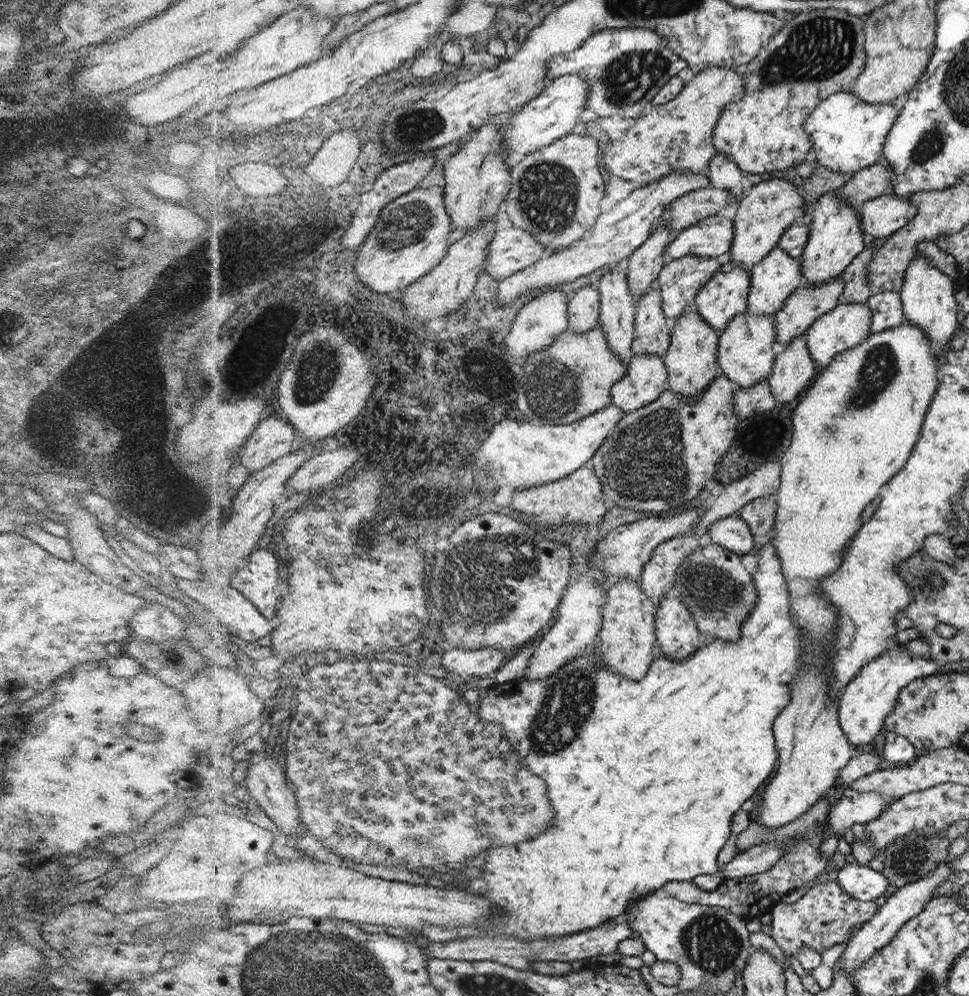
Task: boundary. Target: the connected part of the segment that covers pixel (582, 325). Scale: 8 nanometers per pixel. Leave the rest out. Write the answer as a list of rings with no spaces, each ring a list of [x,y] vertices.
[[[584,285],[569,299],[569,328],[584,334],[599,324],[600,297],[596,285]]]

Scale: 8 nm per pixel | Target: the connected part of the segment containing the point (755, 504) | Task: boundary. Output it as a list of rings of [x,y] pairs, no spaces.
[[[758,497],[745,504],[738,516],[746,521],[751,533],[764,536],[775,525],[777,508],[777,502],[773,497]]]

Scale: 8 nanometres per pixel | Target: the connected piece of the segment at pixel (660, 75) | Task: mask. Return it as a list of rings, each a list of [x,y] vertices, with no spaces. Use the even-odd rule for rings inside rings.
[[[626,27],[626,28],[605,28],[595,32],[583,46],[565,53],[554,56],[549,60],[550,76],[552,80],[559,76],[570,73],[580,73],[591,86],[586,108],[596,112],[598,117],[620,116],[638,118],[648,110],[650,101],[657,96],[657,92],[676,76],[680,70],[689,66],[689,61],[675,53],[668,45],[665,36],[658,34],[649,28]]]

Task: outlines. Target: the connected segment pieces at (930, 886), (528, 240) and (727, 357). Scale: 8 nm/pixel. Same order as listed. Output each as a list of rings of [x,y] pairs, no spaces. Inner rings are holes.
[[[942,861],[934,871],[928,873],[916,882],[911,882],[906,886],[900,887],[893,895],[888,897],[886,903],[880,907],[880,910],[868,923],[862,924],[860,928],[854,933],[853,937],[848,942],[848,947],[839,958],[842,970],[847,974],[849,980],[853,972],[860,968],[864,961],[867,961],[870,956],[880,948],[884,948],[886,944],[890,943],[895,934],[906,924],[911,918],[918,916],[927,904],[931,901],[932,894],[942,882],[946,882],[948,876],[953,871],[953,862]]]
[[[522,228],[495,231],[489,242],[486,270],[492,278],[508,278],[545,257],[549,251],[544,247]]]
[[[748,311],[734,318],[722,331],[721,344],[718,344],[719,366],[731,381],[739,384],[739,390],[754,387],[772,374],[776,362],[772,344],[776,338],[777,320],[773,316],[754,316]]]

